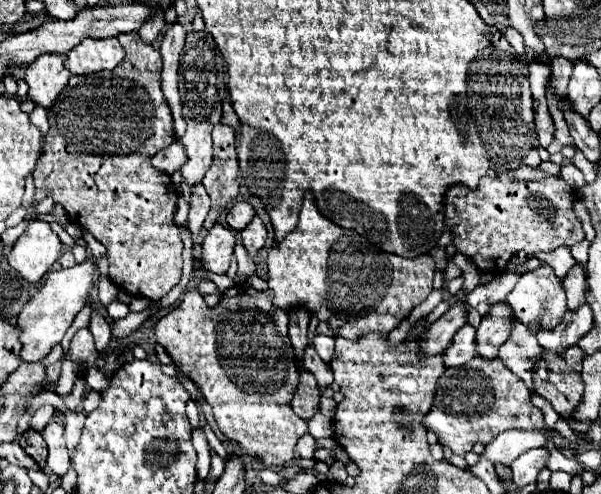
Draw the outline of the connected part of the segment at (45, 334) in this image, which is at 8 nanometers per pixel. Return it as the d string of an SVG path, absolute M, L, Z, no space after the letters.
M85 260L81 264L75 264L69 270L55 270L49 272L45 284L35 292L35 296L25 304L25 308L17 316L17 324L21 326L21 358L27 362L37 362L49 354L49 350L61 342L63 334L71 326L73 318L79 314L79 310L87 304L87 296L91 294L93 286L97 282L97 260Z

